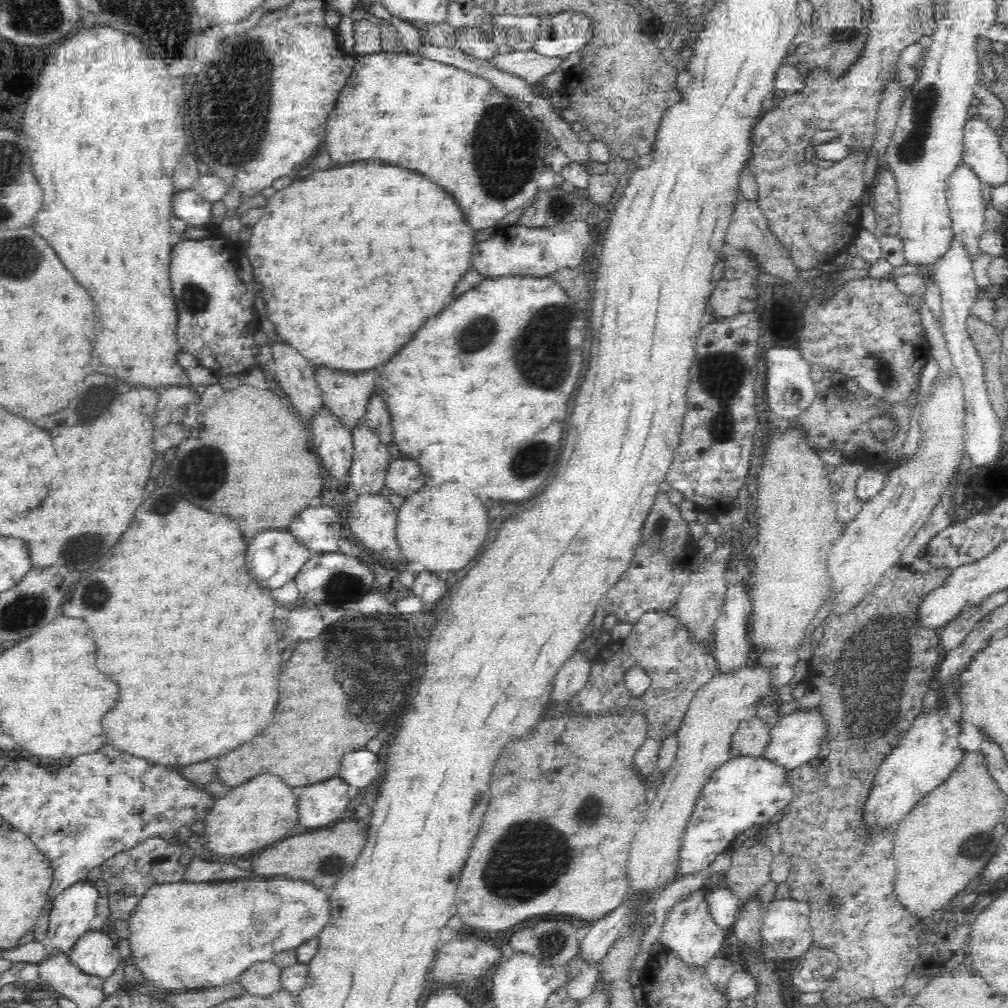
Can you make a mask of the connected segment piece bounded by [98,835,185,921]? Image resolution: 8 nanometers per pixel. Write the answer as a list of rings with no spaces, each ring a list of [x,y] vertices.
[[[154,835],[137,842],[131,849],[114,853],[98,866],[98,880],[106,884],[104,905],[117,920],[128,920],[130,911],[154,885],[183,881],[185,868],[180,865],[182,848],[172,844],[164,835]]]

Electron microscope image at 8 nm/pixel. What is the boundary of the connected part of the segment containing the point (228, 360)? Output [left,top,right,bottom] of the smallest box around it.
[170,238,259,378]

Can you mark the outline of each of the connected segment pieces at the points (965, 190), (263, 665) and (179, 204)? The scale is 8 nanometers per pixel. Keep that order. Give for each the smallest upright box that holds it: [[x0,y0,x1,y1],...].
[[945,164,984,266],[86,487,282,768],[172,189,212,228]]

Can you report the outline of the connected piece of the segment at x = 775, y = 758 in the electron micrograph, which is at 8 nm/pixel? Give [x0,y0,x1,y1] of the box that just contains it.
[762,709,826,773]

